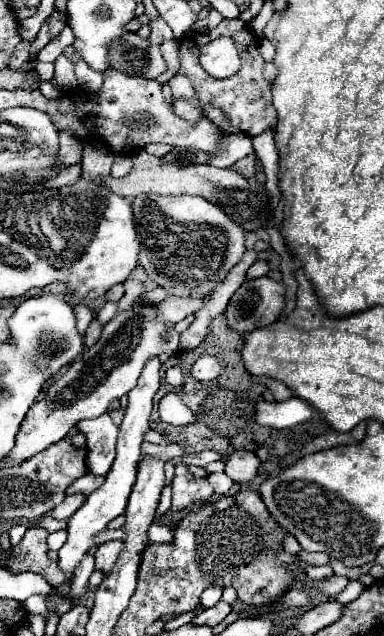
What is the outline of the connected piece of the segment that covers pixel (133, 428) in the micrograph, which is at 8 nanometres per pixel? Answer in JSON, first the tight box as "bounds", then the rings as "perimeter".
{"bounds":[59,359,159,581],"perimeter":[[[149,359],[139,375],[139,383],[129,391],[129,405],[127,405],[127,413],[125,413],[125,419],[119,427],[119,437],[117,437],[117,457],[105,477],[105,483],[93,491],[87,501],[77,509],[77,513],[69,519],[69,525],[67,525],[67,531],[69,531],[69,539],[67,543],[59,549],[59,567],[69,573],[69,581],[73,579],[73,573],[75,573],[75,567],[77,563],[81,561],[81,557],[93,547],[91,545],[91,539],[95,533],[99,533],[111,519],[115,519],[117,515],[121,515],[127,507],[127,499],[129,499],[129,493],[131,493],[131,487],[135,485],[135,475],[137,475],[137,465],[139,465],[139,459],[141,459],[141,443],[143,443],[143,433],[149,431],[149,415],[151,415],[151,409],[153,409],[153,397],[159,389],[159,359]]]}

